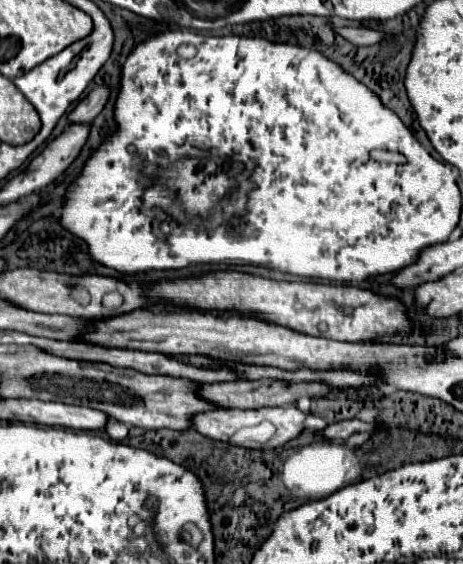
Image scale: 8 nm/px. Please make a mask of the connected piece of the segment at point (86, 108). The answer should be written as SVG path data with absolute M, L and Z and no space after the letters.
M96 86L70 114L68 114L68 120L70 124L90 124L96 114L104 108L106 100L108 100L108 94L110 90L106 86Z

